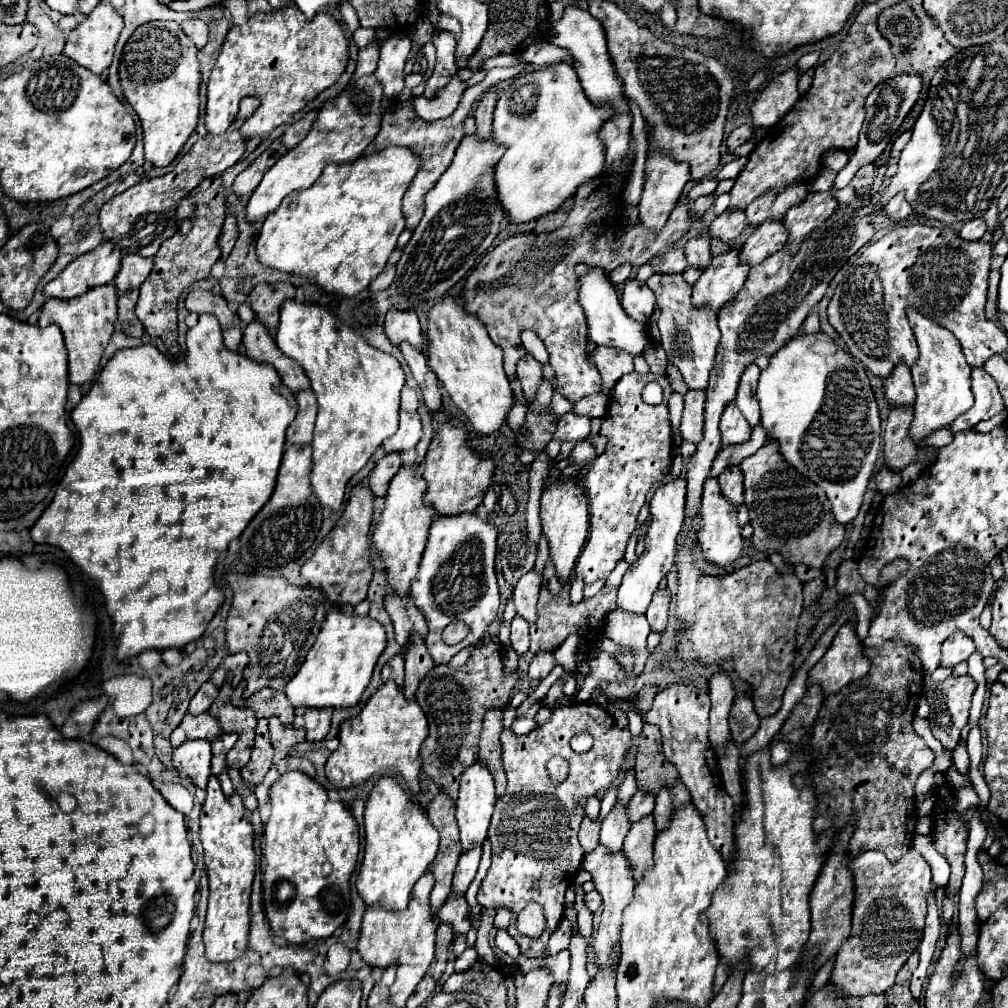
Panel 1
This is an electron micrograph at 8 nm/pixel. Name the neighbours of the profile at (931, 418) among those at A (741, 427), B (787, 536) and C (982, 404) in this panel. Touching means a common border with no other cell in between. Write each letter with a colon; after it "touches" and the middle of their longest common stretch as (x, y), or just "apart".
A: apart
B: apart
C: touches (973, 398)

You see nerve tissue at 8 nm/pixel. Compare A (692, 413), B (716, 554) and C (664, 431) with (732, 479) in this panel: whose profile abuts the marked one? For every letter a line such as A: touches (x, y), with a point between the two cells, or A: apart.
A: apart
B: touches (724, 496)
C: apart

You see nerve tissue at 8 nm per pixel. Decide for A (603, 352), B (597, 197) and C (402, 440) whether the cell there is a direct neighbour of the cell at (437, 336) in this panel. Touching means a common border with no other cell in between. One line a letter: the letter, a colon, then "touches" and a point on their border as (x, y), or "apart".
A: apart
B: touches (488, 334)
C: apart

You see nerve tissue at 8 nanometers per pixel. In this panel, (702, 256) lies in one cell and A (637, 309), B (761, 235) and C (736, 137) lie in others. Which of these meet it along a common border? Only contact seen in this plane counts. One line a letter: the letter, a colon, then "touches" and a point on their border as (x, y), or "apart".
A: apart
B: apart
C: apart

